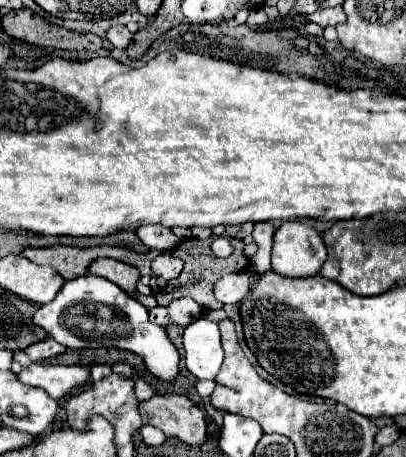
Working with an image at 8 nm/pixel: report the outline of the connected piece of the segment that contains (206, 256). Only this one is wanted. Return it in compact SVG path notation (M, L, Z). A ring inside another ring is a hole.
M215 236L207 238L207 240L197 240L197 238L189 238L183 240L177 248L175 248L175 256L179 256L183 260L183 272L181 272L181 284L183 284L183 294L197 294L197 302L201 304L203 310L213 310L213 308L221 308L221 302L213 298L213 284L225 276L227 272L243 272L249 268L249 258L243 254L245 244L241 240L233 240L233 248L235 252L227 258L227 260L217 260L211 252L211 242ZM191 278L197 278L197 286L189 284Z

